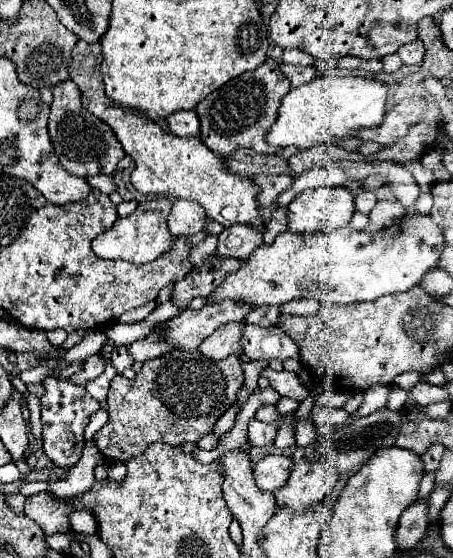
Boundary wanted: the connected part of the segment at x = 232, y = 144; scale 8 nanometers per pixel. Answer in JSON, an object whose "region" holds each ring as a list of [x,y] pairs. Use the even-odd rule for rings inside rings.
{"region":[[[268,58],[254,72],[226,82],[196,106],[196,114],[200,118],[200,140],[220,156],[230,156],[238,146],[252,148],[254,152],[278,154],[280,150],[266,142],[266,134],[278,118],[282,96],[288,90],[290,82],[280,74],[278,62]]]}

